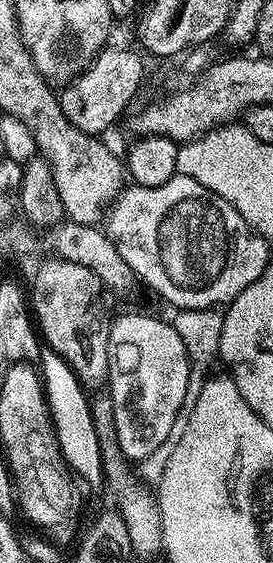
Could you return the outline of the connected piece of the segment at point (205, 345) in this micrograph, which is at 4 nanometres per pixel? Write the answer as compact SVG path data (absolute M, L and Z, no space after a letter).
M184 309L178 310L175 316L177 318L172 318L171 324L178 335L181 336L181 341L185 345L187 359L190 363L189 378L185 385L184 398L181 399L180 408L177 410L176 418L173 419L172 428L170 428L168 436L152 454L147 455L145 460L139 463L140 476L151 485L158 484L158 481L163 478L164 469L168 465L169 459L172 458L173 452L176 451L182 436L185 435L189 416L193 415L193 408L196 407L198 396L201 395L201 388L210 378L213 371L210 367L219 354L220 333L223 326L222 316L216 310Z

